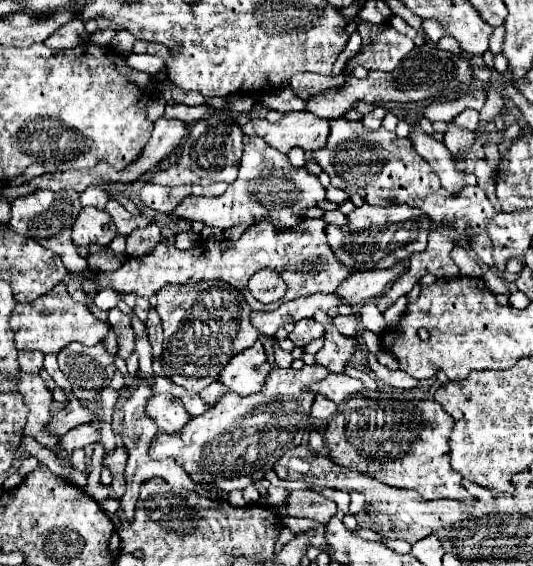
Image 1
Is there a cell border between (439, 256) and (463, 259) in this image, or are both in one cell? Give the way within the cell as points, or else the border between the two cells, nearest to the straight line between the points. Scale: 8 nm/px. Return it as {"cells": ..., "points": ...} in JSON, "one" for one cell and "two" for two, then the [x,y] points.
{"cells":"two","points":[[457,243],[455,247],[453,247],[450,256],[451,259],[455,262],[455,265],[457,265],[457,267],[459,268],[460,274]]}

